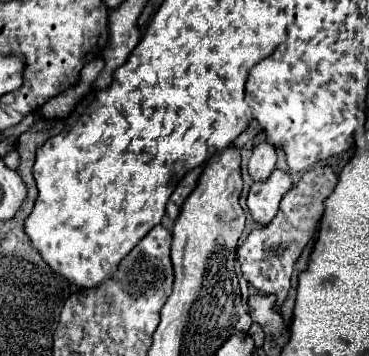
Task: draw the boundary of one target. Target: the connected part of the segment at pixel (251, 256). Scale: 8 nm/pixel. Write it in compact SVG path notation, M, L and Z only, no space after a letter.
M315 165L313 169L309 169L301 177L301 181L295 187L291 187L287 191L275 219L261 229L251 231L247 235L247 239L243 241L243 245L237 247L237 259L241 263L243 277L257 291L267 293L267 295L275 295L277 309L281 307L281 303L285 301L285 297L289 293L289 279L293 273L293 265L299 259L303 247L313 237L317 223L323 215L323 201L331 195L335 185L337 185L337 177L335 177L333 169L323 167L323 165Z

